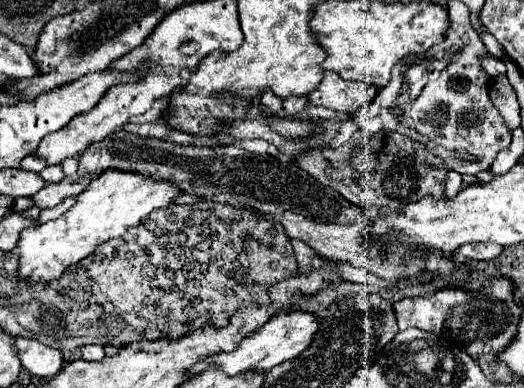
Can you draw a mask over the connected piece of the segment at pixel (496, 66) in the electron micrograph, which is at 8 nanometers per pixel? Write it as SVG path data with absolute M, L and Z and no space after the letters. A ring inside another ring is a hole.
M483 57L483 59L481 59L481 65L483 65L483 69L485 69L491 77L505 75L505 63L503 63L501 59L495 59L495 57Z

